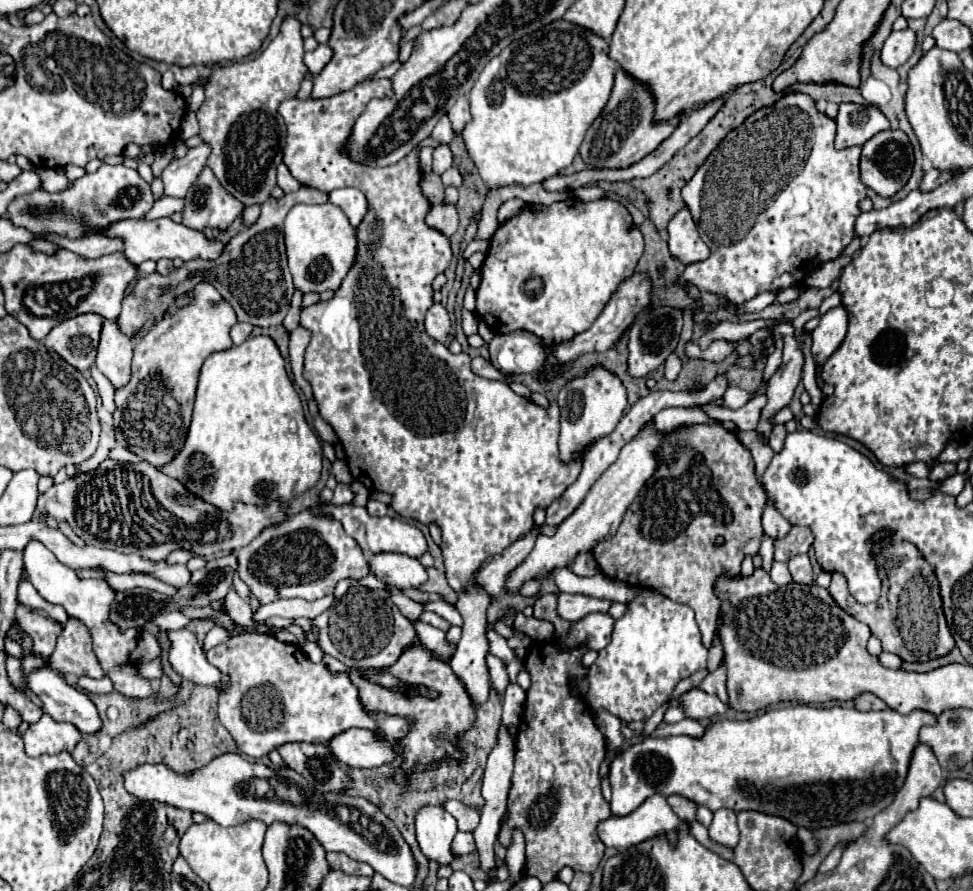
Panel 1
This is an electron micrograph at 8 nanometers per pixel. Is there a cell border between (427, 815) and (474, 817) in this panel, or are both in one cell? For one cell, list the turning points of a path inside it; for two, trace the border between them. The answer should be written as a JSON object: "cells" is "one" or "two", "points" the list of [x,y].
{"cells":"two","points":[[443,805],[443,807],[456,819],[459,831]]}

